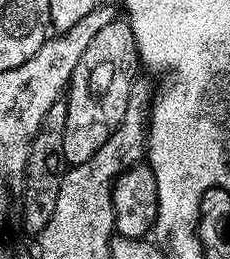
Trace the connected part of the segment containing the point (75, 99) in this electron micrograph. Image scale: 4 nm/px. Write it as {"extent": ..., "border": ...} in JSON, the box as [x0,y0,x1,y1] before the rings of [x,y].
{"extent":[64,18,136,165],"border":[[[115,18],[113,23],[104,25],[96,37],[88,44],[88,49],[80,56],[80,61],[76,61],[76,69],[72,73],[65,92],[66,108],[68,109],[68,121],[64,124],[64,157],[66,163],[73,165],[88,161],[112,137],[112,133],[124,121],[124,109],[128,109],[128,97],[136,78],[134,72],[136,67],[136,52],[134,49],[134,34],[129,22],[125,18]]]}

